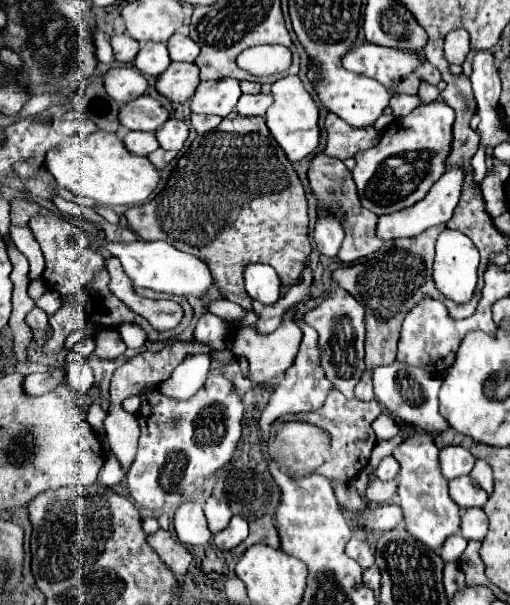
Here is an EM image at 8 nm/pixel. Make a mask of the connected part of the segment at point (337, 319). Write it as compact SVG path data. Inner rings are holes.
M333 286L329 292L329 298L305 314L305 322L313 326L319 334L321 362L323 362L323 368L327 370L327 378L331 378L335 388L341 390L345 398L353 398L353 388L365 370L365 360L363 360L365 358L365 350L363 350L365 310L363 306L347 290Z

